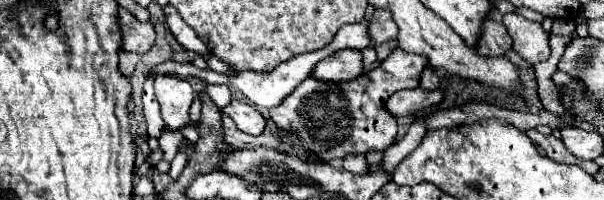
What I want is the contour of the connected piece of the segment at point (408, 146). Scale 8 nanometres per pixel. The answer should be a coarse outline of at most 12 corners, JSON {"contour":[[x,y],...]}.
{"contour":[[414,121],[398,143],[384,151],[382,169],[394,171],[426,135]]}

